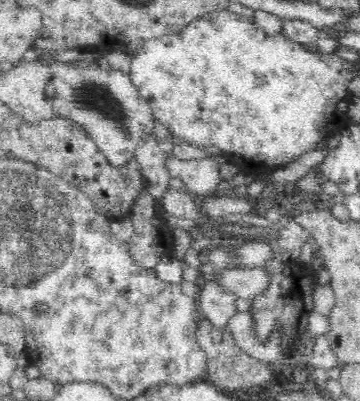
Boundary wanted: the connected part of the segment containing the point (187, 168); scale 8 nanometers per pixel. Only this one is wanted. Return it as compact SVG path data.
M172 152L164 154L164 169L171 179L182 181L182 190L199 200L214 193L220 181L219 166L209 157L182 159Z

